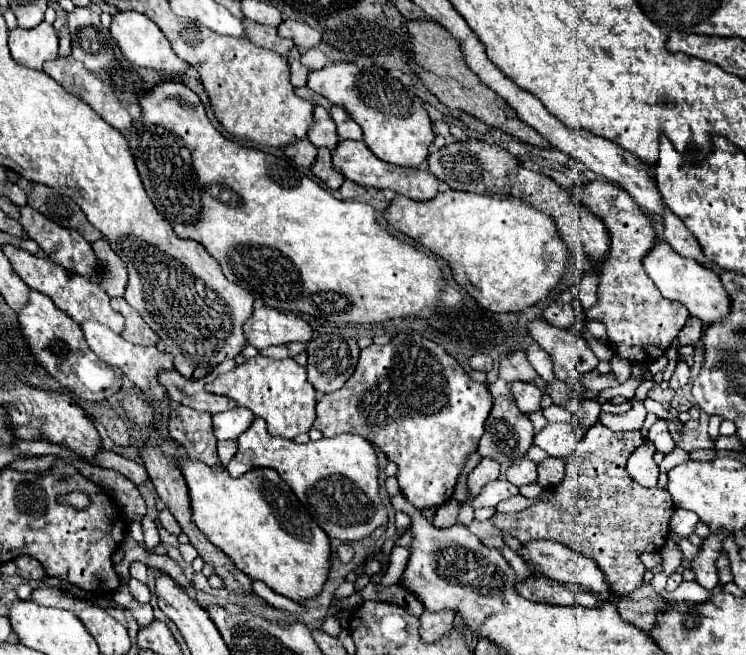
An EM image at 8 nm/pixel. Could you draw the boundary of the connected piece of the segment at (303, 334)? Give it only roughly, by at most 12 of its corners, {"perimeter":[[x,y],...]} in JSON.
{"perimeter":[[256,308],[244,326],[258,350],[312,340],[296,314]]}

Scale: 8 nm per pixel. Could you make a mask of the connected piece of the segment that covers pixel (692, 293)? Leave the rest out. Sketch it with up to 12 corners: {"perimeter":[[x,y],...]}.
{"perimeter":[[660,238],[642,258],[664,298],[706,324],[728,314],[716,272]]}

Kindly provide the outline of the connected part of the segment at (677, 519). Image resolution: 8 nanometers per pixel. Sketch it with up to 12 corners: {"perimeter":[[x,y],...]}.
{"perimeter":[[676,508],[670,530],[690,536],[698,524],[694,512]]}

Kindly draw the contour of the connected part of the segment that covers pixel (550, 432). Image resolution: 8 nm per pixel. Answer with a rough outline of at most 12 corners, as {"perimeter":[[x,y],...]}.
{"perimeter":[[570,422],[546,424],[534,444],[554,458],[574,452],[578,436]]}

